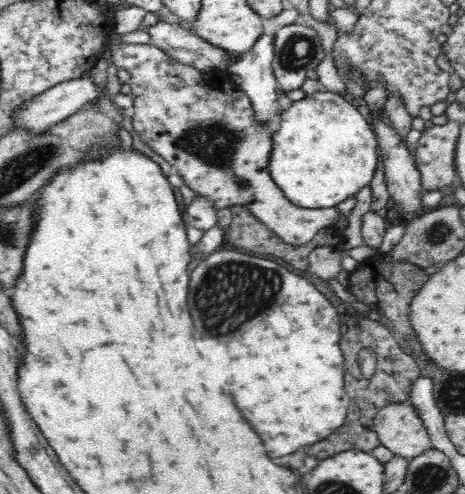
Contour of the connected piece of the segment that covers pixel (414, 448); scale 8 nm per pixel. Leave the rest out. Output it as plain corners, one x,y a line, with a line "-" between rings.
390,403
382,407
373,418
373,429
376,431
380,444
392,451
393,456
404,458
409,462
432,449
426,425
416,415
412,405

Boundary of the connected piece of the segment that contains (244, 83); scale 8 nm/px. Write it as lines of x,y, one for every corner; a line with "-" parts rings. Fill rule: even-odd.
264,34
251,50
242,52
242,60
238,61
226,72
226,76
228,76
230,80
236,82
244,93
250,97
250,105
252,105
257,126
270,127
271,125
275,125
279,114
286,105
285,97
280,95
279,84
277,83
271,65
274,55
272,35
273,34

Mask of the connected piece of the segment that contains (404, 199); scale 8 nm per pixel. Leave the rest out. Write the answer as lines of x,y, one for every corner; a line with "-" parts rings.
372,114
372,122
377,138
379,138
377,142
379,142
384,157
385,181
387,182
389,196
392,197
397,207
400,207
404,218
407,214
411,214
411,218
414,218
414,215
418,214
424,206
422,202
424,190
421,187
421,174
414,165
414,155
410,155
410,152
406,149
406,144
402,143
402,139
398,139
396,131
389,124
385,114
382,114
382,116

